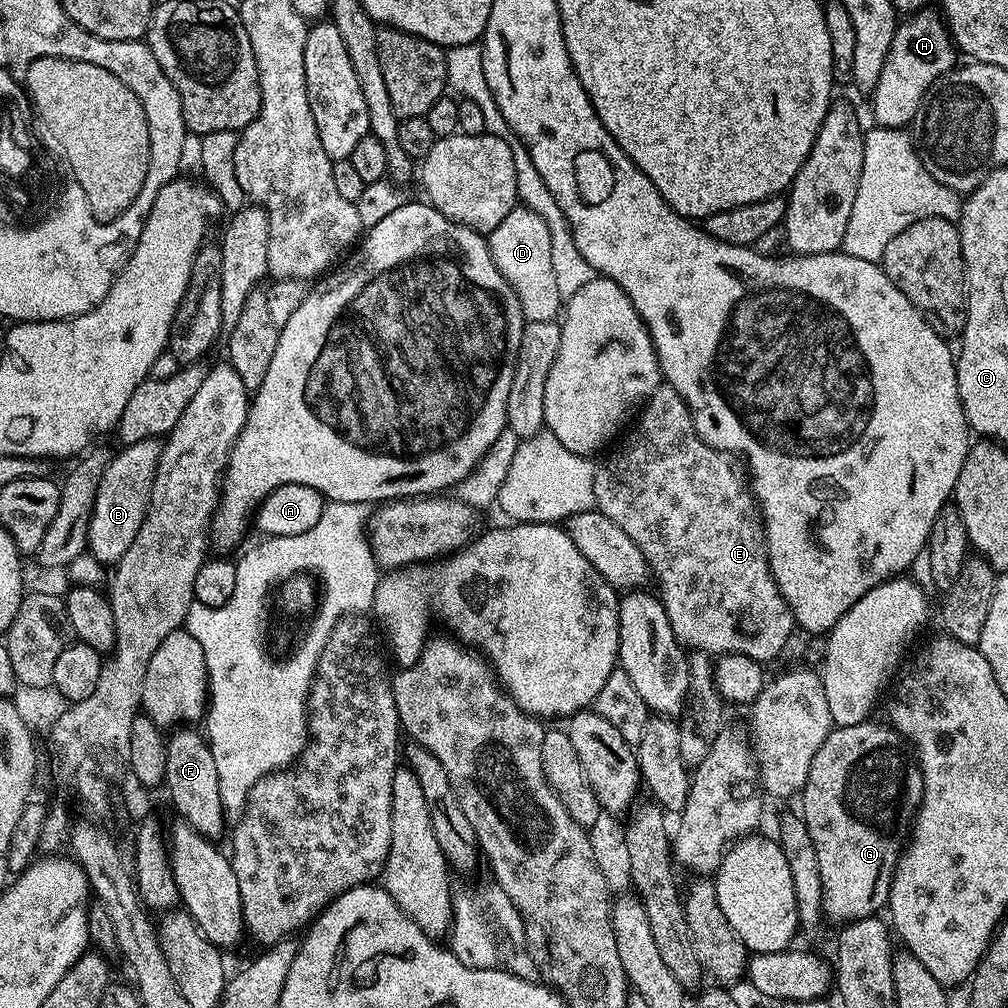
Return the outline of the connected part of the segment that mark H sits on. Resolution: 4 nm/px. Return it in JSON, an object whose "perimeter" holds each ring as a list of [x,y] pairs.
{"perimeter":[[[921,10],[901,19],[896,25],[894,42],[890,42],[890,54],[886,54],[882,74],[878,74],[878,86],[870,94],[872,116],[876,119],[873,121],[881,128],[907,129],[929,86],[957,67],[956,56],[958,49],[939,11]]]}

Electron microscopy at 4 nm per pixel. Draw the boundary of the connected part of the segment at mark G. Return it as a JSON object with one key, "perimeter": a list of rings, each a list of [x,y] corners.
{"perimeter":[[[872,723],[833,727],[818,754],[814,754],[814,762],[810,762],[810,774],[804,783],[802,819],[810,830],[814,850],[818,854],[824,915],[829,921],[861,920],[877,915],[887,905],[892,875],[896,873],[896,864],[902,851],[900,835],[903,832],[905,835],[910,822],[915,821],[916,811],[920,809],[924,797],[924,779],[908,741],[887,723]]]}

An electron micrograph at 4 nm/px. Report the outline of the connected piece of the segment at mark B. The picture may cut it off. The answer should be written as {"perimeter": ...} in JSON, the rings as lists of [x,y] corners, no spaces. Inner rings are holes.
{"perimeter":[[[159,439],[125,444],[119,449],[121,452],[117,456],[115,453],[108,461],[106,470],[102,474],[102,482],[98,482],[98,494],[94,498],[94,510],[88,523],[87,546],[87,551],[93,559],[99,560],[104,566],[119,564],[122,554],[126,554],[126,550],[130,550],[130,542],[134,542],[134,538],[138,538],[138,530],[142,530],[142,522],[146,518],[148,503],[152,497],[154,474],[158,470],[161,447]]]}

